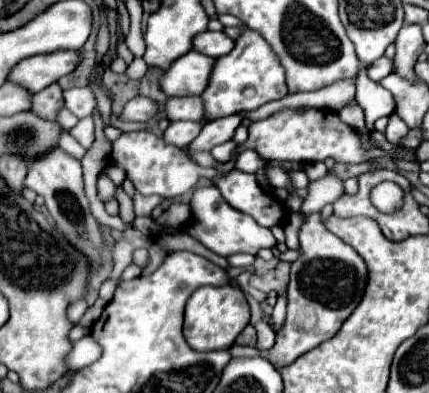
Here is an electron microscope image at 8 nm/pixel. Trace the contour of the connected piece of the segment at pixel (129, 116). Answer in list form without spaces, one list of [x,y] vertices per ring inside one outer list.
[[[135,96],[129,100],[121,112],[123,122],[147,122],[157,114],[157,104],[145,96]]]

